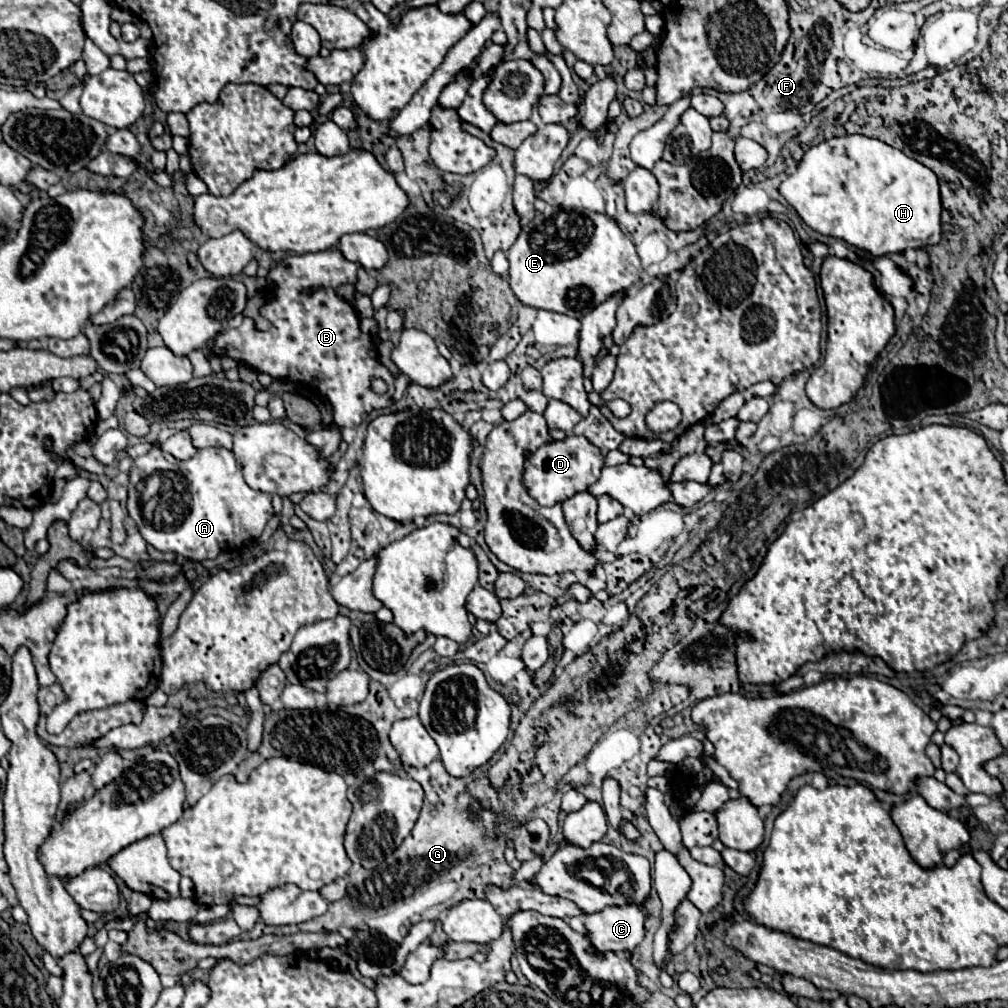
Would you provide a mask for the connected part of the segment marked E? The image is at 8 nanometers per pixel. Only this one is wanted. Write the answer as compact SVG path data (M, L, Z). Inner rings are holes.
M557 209L551 213L537 213L521 229L517 243L507 251L507 259L511 263L509 285L523 305L571 315L575 319L583 319L583 315L591 313L611 295L617 295L639 283L643 273L643 265L635 251L635 245L625 237L617 221L589 209Z

